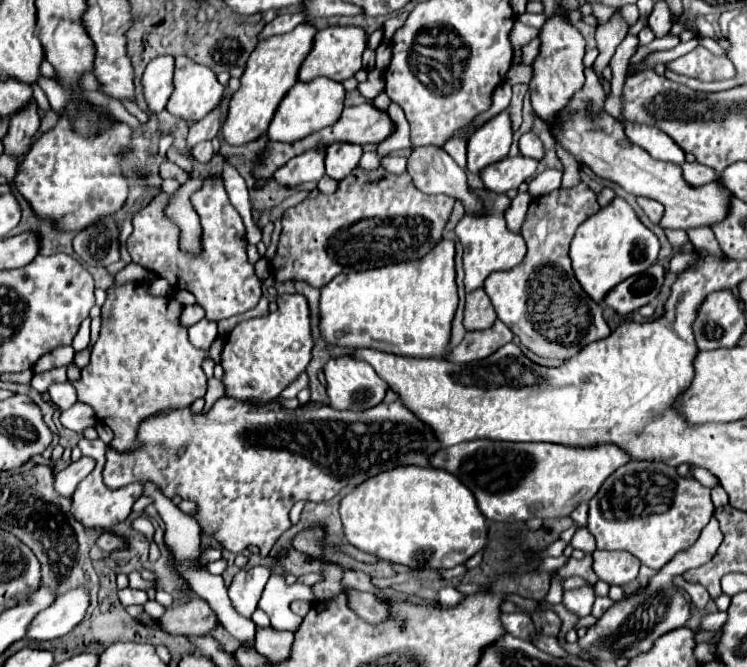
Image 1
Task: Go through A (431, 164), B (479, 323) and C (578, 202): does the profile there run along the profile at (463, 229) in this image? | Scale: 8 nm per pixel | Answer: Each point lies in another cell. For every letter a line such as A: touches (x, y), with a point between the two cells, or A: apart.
A: touches (482, 205)
B: touches (475, 290)
C: touches (514, 266)

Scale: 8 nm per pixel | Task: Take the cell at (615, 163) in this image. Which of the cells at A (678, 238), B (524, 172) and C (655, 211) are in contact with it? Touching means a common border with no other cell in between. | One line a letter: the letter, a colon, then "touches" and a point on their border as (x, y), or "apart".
A: touches (675, 228)
B: apart
C: touches (655, 200)

